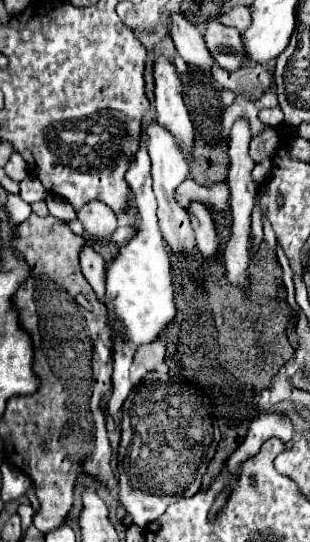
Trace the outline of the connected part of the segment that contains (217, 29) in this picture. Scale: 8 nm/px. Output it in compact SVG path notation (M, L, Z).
M209 21L207 29L205 29L205 45L213 57L213 61L219 67L225 67L229 71L235 71L245 63L243 59L243 47L241 47L241 33L233 27L225 27L217 21Z

